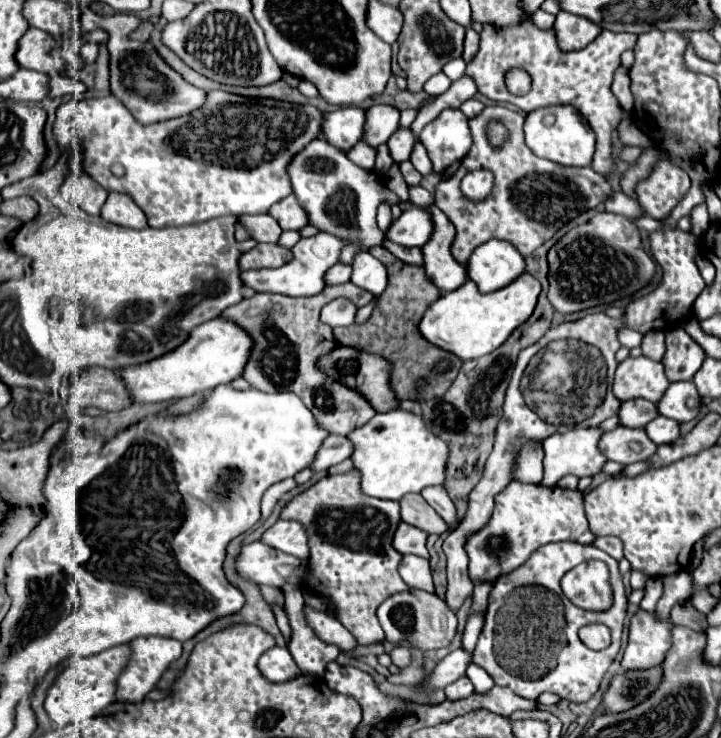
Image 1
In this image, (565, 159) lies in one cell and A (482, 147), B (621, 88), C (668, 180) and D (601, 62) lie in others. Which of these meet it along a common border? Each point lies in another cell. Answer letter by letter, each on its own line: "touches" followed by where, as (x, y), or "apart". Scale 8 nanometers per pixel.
A: touches (542, 157)
B: apart
C: apart
D: touches (581, 115)

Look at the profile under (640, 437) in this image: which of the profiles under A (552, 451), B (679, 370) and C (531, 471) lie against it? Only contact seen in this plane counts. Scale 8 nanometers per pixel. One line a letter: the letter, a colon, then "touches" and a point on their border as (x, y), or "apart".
A: touches (600, 449)
B: apart
C: apart

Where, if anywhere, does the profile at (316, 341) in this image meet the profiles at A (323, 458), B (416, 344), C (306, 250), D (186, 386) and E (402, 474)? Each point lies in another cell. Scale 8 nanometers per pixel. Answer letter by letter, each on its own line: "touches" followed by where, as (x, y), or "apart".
A: touches (338, 434)
B: touches (334, 337)
C: touches (290, 295)
D: touches (249, 337)
E: touches (361, 425)

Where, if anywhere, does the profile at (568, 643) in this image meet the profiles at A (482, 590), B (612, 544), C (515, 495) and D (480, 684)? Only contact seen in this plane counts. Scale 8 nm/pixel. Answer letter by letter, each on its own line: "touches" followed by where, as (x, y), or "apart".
A: touches (488, 599)
B: touches (605, 552)
C: touches (539, 547)
D: touches (485, 671)

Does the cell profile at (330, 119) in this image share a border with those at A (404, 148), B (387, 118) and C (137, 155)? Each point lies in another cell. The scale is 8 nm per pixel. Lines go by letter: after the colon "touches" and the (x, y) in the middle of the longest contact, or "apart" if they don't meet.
A: apart
B: touches (363, 126)
C: touches (320, 125)

